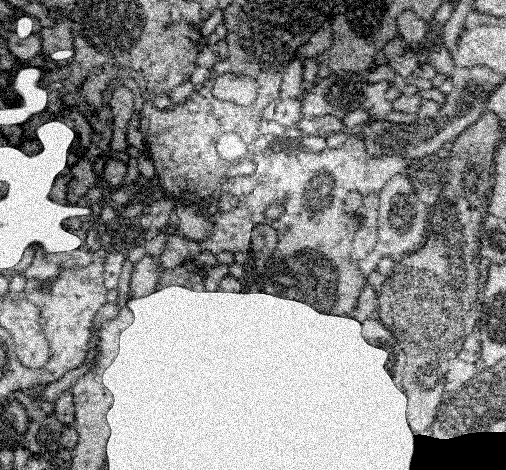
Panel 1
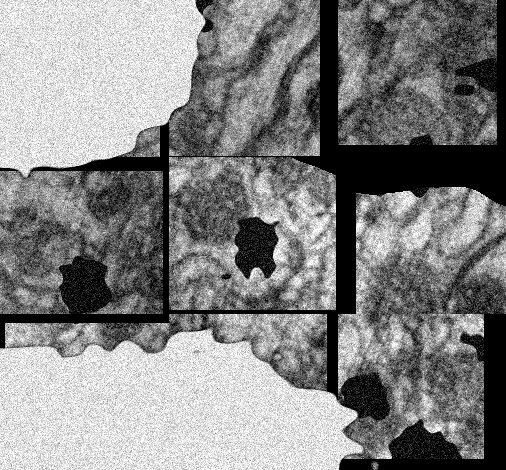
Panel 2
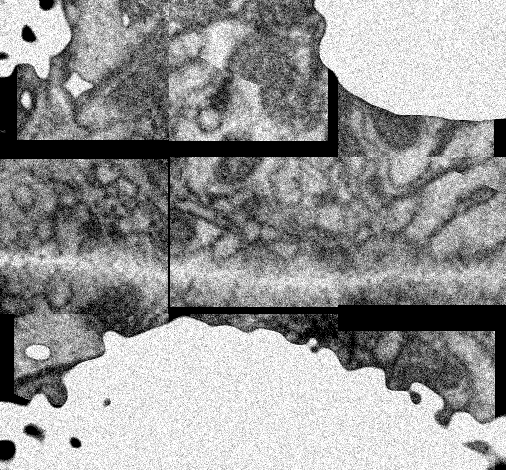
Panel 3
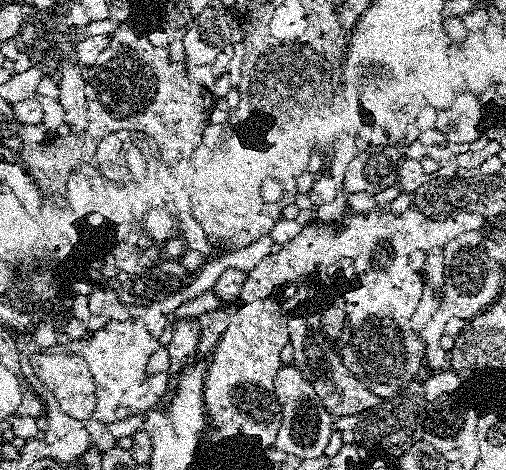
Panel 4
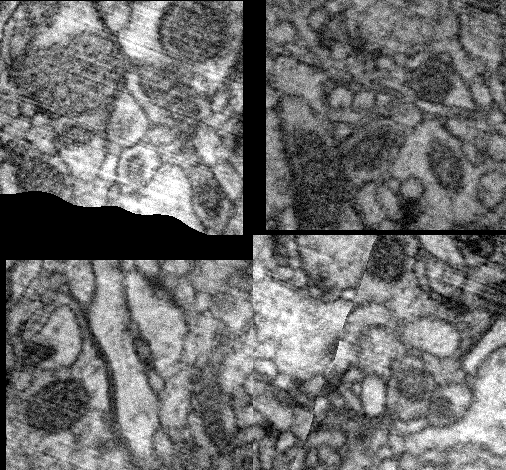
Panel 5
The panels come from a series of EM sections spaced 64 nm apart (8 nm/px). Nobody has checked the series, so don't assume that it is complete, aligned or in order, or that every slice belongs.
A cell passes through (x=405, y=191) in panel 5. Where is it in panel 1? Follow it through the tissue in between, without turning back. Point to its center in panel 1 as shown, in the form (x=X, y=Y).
(x=353, y=203)

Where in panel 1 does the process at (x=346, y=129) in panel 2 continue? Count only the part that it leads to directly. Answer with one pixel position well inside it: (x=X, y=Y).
(x=368, y=300)

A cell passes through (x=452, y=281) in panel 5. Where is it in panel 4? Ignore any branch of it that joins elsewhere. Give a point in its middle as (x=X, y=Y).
(x=30, y=112)

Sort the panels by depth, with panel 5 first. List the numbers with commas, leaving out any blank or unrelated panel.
5, 3, 2, 1, 4

